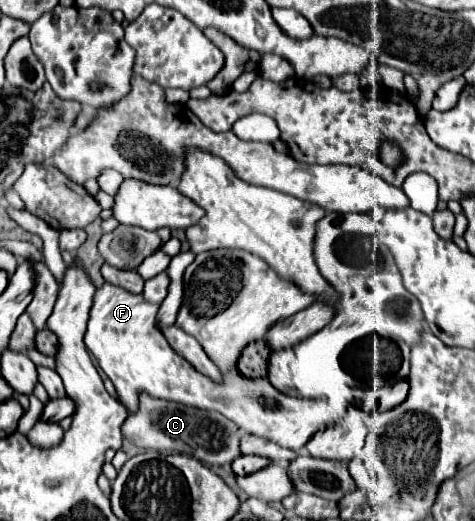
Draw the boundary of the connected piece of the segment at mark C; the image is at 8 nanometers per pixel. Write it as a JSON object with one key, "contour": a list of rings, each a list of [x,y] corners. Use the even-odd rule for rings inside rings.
{"contour":[[[141,393],[139,409],[135,413],[127,411],[127,415],[129,419],[125,419],[125,427],[121,427],[121,431],[123,431],[123,437],[137,447],[185,453],[209,465],[231,463],[241,455],[237,425],[227,417],[223,417],[221,413],[187,407],[187,405],[165,401],[165,399],[153,399],[151,395]]]}

